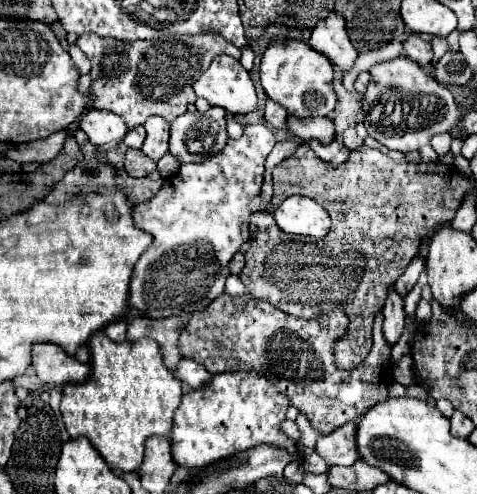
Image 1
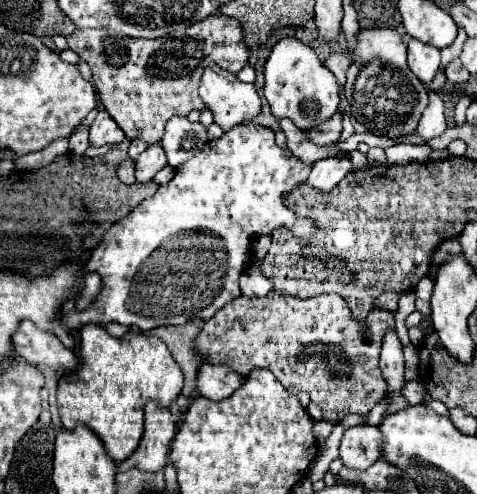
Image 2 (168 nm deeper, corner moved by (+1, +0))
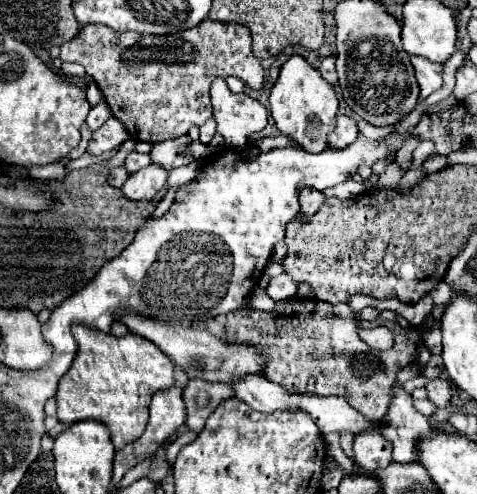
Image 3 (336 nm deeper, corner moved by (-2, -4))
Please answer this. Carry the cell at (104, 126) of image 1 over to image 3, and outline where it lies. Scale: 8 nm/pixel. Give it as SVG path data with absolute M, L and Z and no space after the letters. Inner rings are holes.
M109 118L101 128L97 128L89 140L89 154L103 154L119 148L129 138L125 126L117 118Z

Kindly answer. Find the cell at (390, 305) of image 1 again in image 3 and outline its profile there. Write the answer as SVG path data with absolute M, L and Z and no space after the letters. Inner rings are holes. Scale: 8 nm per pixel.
M401 384L393 386L395 400L389 406L389 424L379 432L393 444L393 460L401 464L417 462L417 444L421 438L431 436L429 422L423 414L413 408L413 398L403 390Z

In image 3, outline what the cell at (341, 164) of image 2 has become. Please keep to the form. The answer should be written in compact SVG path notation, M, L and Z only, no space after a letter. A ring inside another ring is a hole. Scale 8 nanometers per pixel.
M303 188L301 190L301 196L299 196L299 204L301 204L299 218L303 222L307 222L319 210L319 206L323 204L323 200L325 200L325 196L321 192L317 192L313 188Z

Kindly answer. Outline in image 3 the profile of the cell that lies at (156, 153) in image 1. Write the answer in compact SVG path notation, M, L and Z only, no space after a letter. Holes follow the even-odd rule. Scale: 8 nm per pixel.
M149 164L147 168L141 168L139 172L131 174L129 180L121 186L121 192L129 200L153 200L155 194L165 186L169 172L159 168L157 164Z

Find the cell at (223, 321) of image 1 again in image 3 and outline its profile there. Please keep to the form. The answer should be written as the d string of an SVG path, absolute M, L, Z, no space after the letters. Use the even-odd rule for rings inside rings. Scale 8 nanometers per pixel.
M287 298L279 300L273 312L257 312L257 310L237 310L227 316L227 340L229 342L253 342L257 348L261 348L261 354L267 358L267 378L287 390L303 392L307 386L309 374L315 374L317 384L315 390L319 396L343 396L353 408L357 408L363 416L369 416L371 420L379 420L385 416L389 408L389 390L395 382L397 372L417 362L417 344L421 342L421 334L413 330L403 330L397 322L377 318L373 322L355 322L353 310L347 304L327 304L321 300L303 300L303 298ZM375 326L387 326L393 332L395 346L387 352L369 348L357 334L359 328L375 328Z

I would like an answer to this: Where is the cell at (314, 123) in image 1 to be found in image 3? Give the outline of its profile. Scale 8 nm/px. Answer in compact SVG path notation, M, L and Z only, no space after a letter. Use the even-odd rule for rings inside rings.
M339 116L339 126L329 134L329 146L331 148L347 148L357 138L359 130L353 118Z

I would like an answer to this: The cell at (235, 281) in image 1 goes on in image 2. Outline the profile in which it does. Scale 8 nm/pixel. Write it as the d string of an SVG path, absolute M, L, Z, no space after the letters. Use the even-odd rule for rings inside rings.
M246 270L242 276L240 276L240 292L242 296L248 296L248 298L260 298L260 296L266 296L274 286L270 284L268 278L264 278L258 270L252 272L252 270Z

